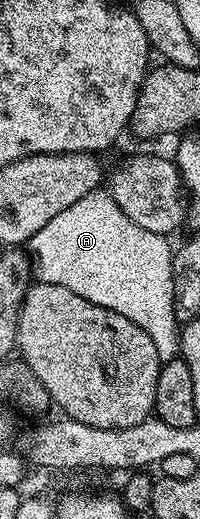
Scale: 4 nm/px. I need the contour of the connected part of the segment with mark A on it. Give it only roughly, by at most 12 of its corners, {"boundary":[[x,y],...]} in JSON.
{"boundary":[[98,189],[28,242],[44,284],[180,350],[171,241]]}

